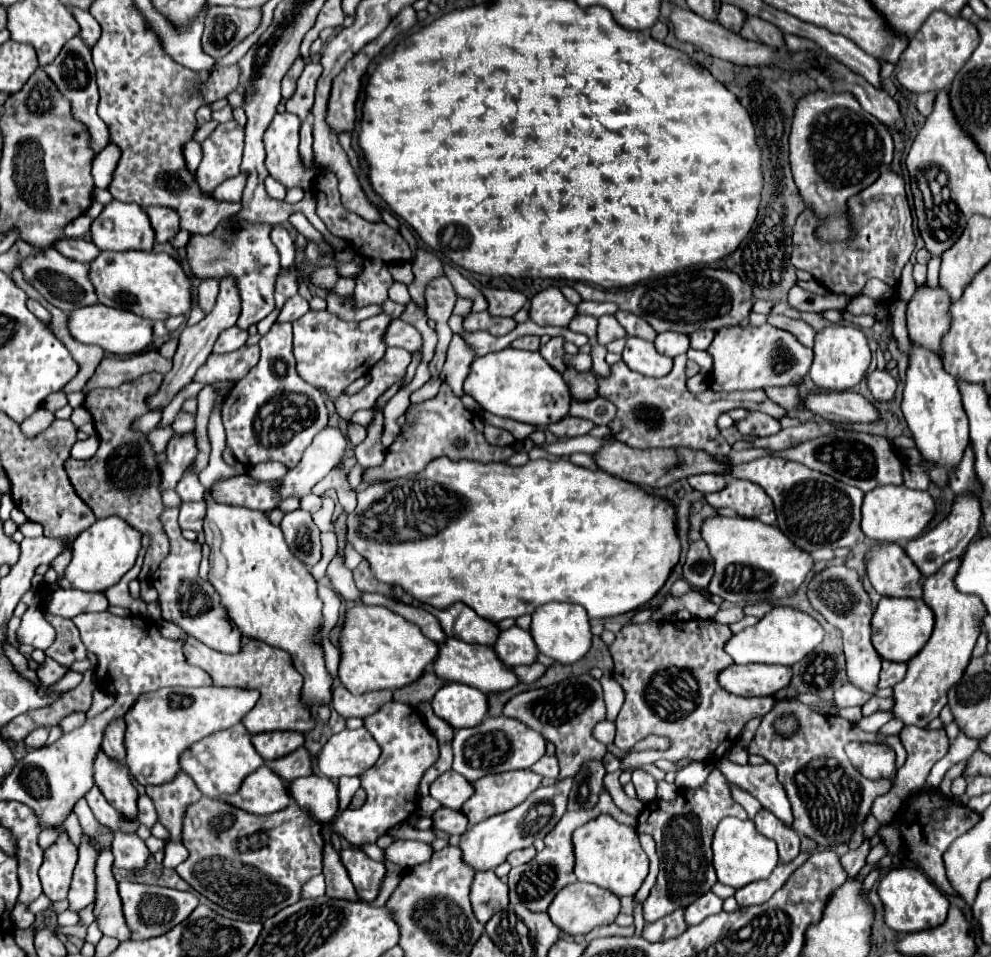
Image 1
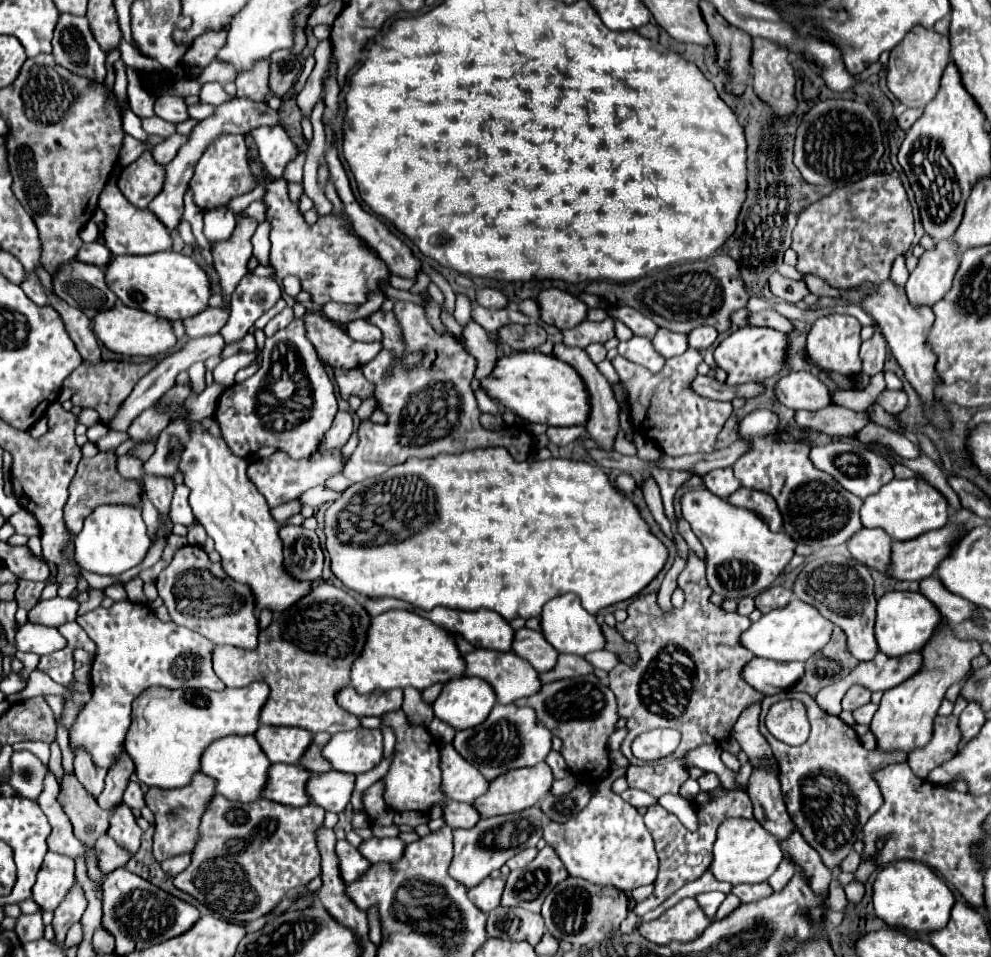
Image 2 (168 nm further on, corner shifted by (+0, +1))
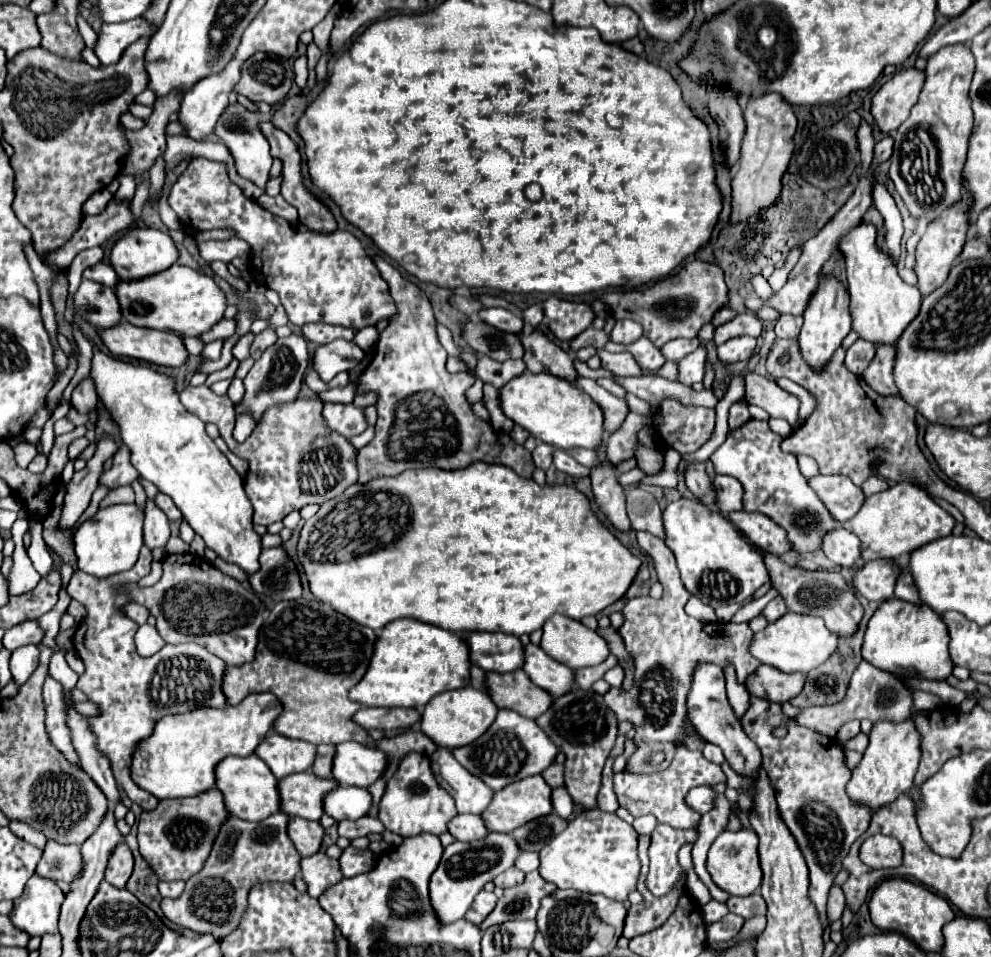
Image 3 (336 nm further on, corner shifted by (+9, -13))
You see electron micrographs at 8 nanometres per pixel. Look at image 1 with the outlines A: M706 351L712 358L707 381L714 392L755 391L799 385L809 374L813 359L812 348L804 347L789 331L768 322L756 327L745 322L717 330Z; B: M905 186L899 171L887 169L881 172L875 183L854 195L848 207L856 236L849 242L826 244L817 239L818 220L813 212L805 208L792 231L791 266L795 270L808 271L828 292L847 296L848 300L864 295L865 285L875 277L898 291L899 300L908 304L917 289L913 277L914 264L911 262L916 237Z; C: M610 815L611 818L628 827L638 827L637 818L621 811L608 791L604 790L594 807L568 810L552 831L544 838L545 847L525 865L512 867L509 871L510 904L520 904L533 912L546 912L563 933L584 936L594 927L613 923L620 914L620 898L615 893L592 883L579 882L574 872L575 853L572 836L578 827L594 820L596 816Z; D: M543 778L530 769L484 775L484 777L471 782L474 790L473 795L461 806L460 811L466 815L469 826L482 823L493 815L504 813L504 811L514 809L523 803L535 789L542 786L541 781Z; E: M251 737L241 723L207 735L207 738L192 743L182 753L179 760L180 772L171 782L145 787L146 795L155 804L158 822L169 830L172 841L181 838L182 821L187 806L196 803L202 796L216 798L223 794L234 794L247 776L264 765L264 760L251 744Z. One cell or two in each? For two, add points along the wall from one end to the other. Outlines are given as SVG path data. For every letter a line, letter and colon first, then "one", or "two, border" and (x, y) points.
A: one
B: two, border (910, 260), (900, 271), (897, 290)
C: two, border (577, 880), (567, 884), (551, 900), (546, 908), (546, 912)
D: one
E: two, border (180, 772), (185, 772), (190, 776), (202, 795)

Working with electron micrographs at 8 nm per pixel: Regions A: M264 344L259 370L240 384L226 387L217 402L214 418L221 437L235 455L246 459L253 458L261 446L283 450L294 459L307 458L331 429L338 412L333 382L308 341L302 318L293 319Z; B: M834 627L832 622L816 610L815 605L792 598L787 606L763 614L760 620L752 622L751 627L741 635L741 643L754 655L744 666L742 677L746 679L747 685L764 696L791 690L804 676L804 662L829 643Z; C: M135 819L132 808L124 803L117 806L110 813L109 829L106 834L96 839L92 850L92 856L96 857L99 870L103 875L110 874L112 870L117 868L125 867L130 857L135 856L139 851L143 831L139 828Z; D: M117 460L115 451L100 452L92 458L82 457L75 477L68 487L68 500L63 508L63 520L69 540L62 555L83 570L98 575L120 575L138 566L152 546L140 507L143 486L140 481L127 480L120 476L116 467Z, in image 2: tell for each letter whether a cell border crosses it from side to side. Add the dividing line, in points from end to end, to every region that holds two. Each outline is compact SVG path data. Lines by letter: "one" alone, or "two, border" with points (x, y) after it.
A: one
B: two, border (754, 657), (779, 661), (803, 662)
C: two, border (106, 835), (113, 838), (126, 849), (130, 856)
D: two, border (139, 506), (129, 503), (99, 505), (83, 521), (73, 538), (76, 562)

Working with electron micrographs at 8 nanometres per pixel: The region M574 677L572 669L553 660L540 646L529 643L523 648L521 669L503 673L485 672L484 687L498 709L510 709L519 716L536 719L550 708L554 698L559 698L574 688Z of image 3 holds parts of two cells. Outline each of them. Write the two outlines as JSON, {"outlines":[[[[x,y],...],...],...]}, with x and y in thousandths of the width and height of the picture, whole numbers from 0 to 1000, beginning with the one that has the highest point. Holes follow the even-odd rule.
{"outlines":[[[[534,672],[528,677],[526,700],[531,702],[539,716],[554,723],[558,730],[579,719],[579,701],[558,690],[541,673]]],[[[489,702],[490,725],[503,741],[515,741],[524,748],[541,751],[551,744],[558,729],[550,720],[539,716],[531,702]]]]}

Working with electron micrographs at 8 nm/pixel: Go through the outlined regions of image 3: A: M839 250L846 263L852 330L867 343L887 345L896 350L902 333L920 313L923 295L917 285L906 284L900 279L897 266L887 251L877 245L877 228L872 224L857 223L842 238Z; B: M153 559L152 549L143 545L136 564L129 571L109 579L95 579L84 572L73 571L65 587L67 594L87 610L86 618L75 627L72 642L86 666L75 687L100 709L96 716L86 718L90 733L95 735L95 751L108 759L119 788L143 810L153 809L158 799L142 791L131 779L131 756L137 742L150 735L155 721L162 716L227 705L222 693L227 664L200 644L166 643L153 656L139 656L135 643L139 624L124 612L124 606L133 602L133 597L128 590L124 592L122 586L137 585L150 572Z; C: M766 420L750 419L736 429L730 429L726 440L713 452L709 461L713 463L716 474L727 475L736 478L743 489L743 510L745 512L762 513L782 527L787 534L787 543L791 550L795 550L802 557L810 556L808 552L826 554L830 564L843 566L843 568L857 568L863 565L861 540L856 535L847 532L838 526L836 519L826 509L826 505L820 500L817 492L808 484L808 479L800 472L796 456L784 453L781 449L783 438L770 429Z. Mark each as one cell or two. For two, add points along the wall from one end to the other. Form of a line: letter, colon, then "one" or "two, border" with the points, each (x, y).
A: one
B: one
C: two, border (838, 526), (821, 541), (821, 551)

